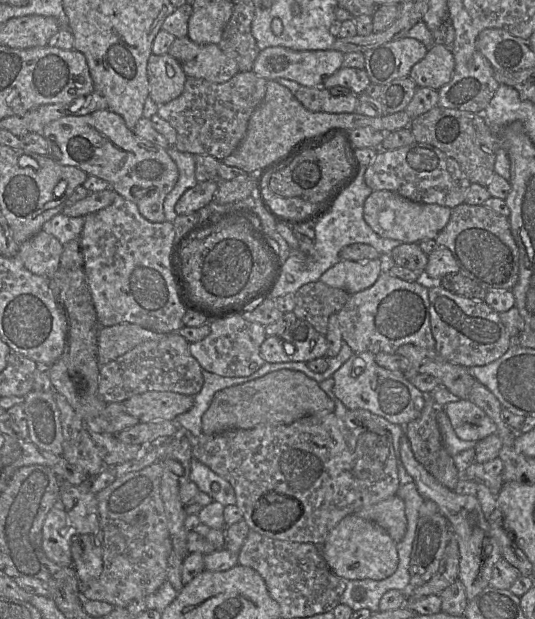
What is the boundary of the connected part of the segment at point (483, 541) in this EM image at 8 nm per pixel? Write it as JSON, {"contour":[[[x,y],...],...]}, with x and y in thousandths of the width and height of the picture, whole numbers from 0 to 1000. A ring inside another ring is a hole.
{"contour":[[[759,701],[748,709],[746,725],[751,750],[772,772],[785,800],[793,806],[813,811],[821,819],[821,827],[841,843],[860,893],[856,935],[865,942],[873,969],[879,971],[914,948],[921,918],[938,903],[931,874],[916,863],[916,848],[905,834],[897,811],[890,801],[854,798],[807,769],[776,740]]]}

